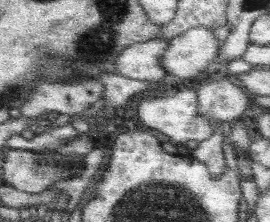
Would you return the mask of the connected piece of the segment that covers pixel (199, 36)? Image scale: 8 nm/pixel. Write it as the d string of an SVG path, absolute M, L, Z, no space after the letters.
M197 26L169 40L169 48L161 56L161 67L167 74L183 79L194 78L220 54L219 40L207 26Z

